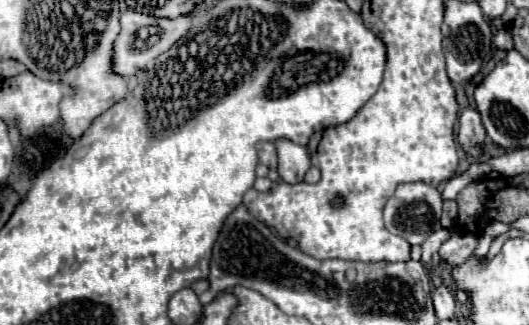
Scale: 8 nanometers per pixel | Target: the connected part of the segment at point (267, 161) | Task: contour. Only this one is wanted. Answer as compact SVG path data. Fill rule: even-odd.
M265 141L265 143L257 143L257 153L259 153L259 161L267 167L277 167L277 151L275 145Z

